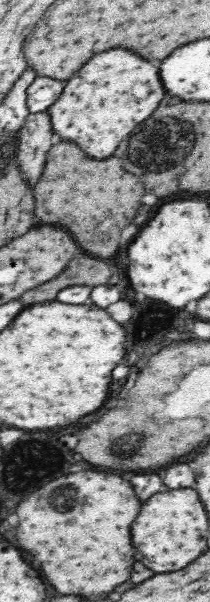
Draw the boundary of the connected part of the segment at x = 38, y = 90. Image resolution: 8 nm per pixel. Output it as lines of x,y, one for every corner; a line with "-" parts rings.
48,76
37,77
27,87
27,106
30,112
43,112
59,100
63,92
65,80
55,80

